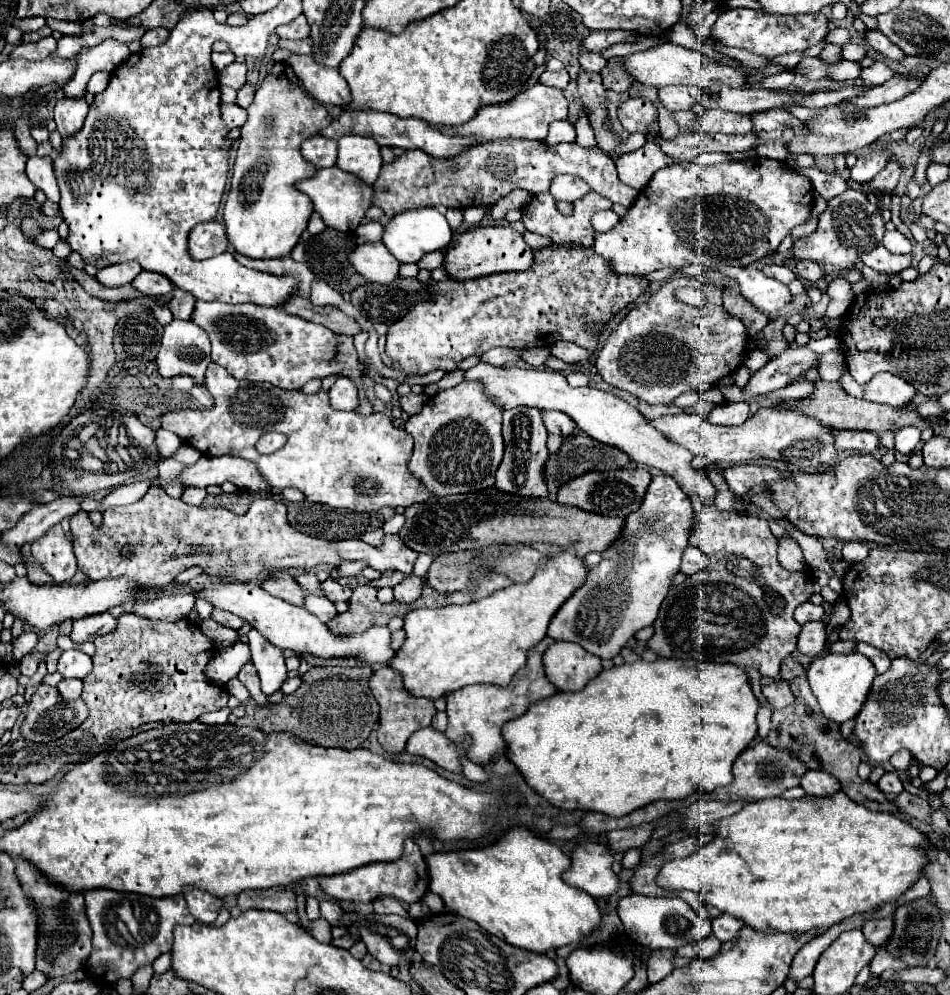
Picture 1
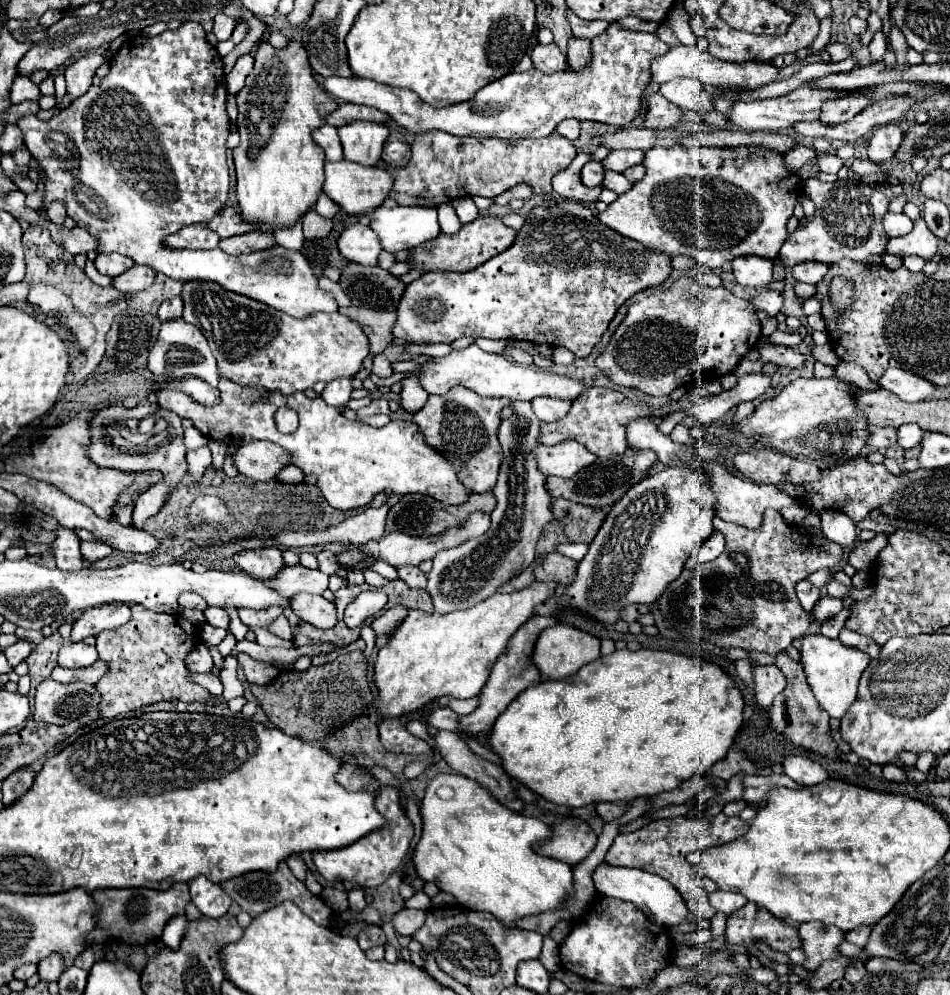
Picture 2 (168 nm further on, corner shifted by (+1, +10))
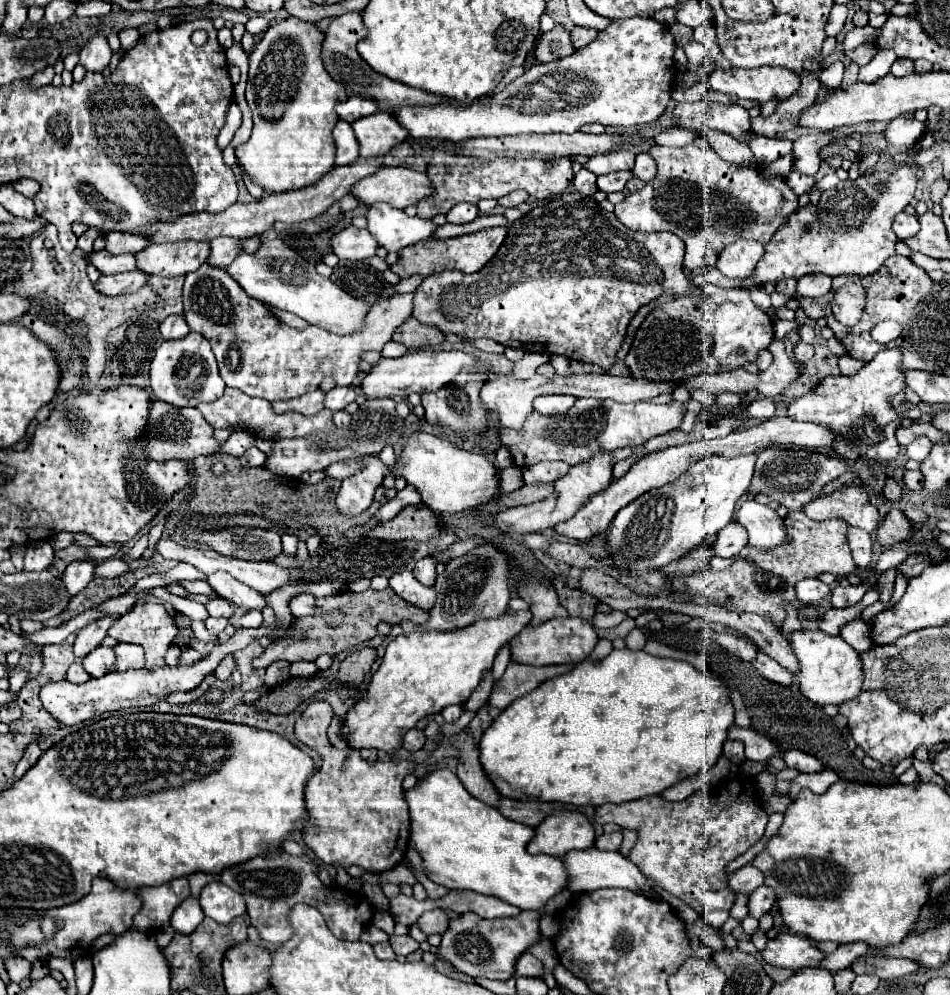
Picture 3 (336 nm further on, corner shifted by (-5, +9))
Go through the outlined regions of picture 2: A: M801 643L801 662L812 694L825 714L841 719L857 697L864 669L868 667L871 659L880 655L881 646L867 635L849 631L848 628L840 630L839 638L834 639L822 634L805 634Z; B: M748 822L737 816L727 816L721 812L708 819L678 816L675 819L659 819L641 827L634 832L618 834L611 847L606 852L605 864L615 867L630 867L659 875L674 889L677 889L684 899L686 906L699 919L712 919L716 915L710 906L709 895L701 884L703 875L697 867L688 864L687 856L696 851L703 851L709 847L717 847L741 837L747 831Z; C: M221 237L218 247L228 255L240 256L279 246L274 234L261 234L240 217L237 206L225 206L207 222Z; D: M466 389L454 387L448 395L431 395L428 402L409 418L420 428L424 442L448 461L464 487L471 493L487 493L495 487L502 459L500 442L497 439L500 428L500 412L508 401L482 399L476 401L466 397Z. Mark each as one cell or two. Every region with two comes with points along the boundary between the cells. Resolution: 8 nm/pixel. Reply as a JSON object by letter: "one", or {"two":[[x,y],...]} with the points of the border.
{"A":{"two":[[838,640],[848,646],[863,650],[871,658]]},"B":"one","C":{"two":[[254,228],[248,232],[226,236],[221,239]]},"D":"one"}

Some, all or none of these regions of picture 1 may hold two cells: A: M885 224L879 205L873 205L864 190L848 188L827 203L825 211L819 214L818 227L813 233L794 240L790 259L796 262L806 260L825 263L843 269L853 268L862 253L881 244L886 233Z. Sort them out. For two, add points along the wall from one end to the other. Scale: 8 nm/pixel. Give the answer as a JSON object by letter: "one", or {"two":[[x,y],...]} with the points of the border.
{"A":"one"}

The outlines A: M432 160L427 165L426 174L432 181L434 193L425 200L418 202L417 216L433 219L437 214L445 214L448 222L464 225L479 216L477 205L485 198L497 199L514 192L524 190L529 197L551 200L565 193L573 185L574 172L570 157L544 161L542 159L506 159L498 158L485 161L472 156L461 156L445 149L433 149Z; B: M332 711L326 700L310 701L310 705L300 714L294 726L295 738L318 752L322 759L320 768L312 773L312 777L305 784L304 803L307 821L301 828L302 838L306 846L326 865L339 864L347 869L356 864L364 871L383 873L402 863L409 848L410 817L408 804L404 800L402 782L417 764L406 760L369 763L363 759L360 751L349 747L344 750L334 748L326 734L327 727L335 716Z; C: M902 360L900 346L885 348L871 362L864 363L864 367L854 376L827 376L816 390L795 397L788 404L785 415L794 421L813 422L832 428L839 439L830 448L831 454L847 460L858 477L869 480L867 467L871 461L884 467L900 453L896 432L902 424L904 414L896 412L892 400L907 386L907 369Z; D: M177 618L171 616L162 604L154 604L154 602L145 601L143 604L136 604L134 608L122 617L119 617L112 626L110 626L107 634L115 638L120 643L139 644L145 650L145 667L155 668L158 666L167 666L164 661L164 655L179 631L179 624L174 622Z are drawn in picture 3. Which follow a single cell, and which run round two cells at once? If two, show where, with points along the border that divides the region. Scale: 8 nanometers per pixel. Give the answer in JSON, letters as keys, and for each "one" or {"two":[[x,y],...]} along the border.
{"A":{"two":[[475,205],[469,202],[461,202],[454,205],[445,214]]},"B":"one","C":"one","D":"one"}

